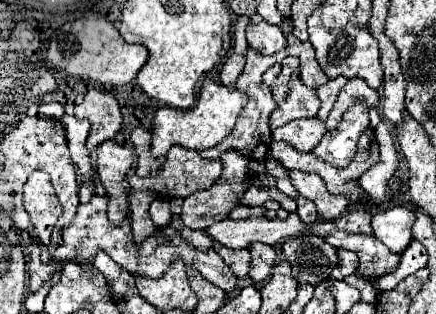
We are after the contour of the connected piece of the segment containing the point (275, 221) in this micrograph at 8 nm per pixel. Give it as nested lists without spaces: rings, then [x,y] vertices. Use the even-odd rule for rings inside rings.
[[[288,214],[288,218],[246,218],[246,220],[222,220],[214,222],[206,232],[220,244],[228,248],[248,248],[248,242],[264,242],[270,246],[280,244],[286,238],[300,236],[306,224],[298,214]]]

